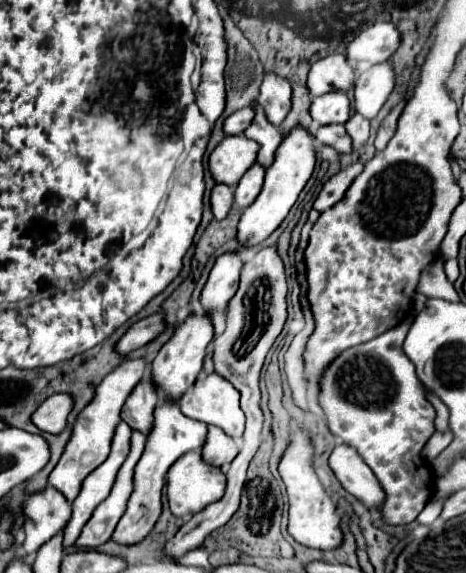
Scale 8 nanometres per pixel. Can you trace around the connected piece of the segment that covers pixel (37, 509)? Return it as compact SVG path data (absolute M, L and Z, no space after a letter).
M48 486L24 502L24 514L24 552L34 556L48 538L54 538L60 530L66 528L72 516L72 506L58 490Z

